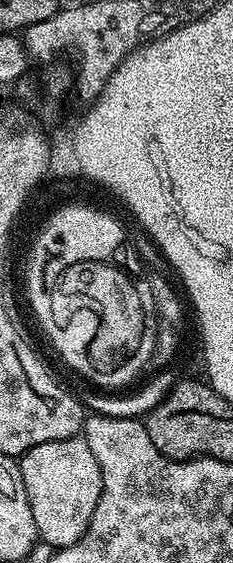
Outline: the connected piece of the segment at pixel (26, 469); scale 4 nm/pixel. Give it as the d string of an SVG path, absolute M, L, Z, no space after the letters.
M82 436L37 444L18 459L21 480L25 484L25 496L29 500L29 508L33 512L33 524L37 528L39 538L48 542L51 547L68 546L87 532L93 520L93 508L97 508L97 500L101 496L101 468L97 464L97 456L89 449L89 444Z

